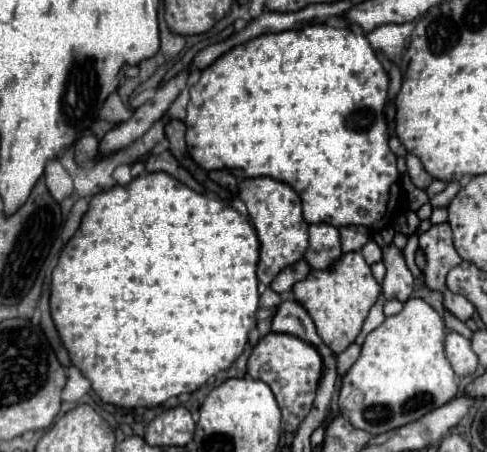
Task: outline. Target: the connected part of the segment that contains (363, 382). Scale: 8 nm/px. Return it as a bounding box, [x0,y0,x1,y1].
[338,297,458,435]

